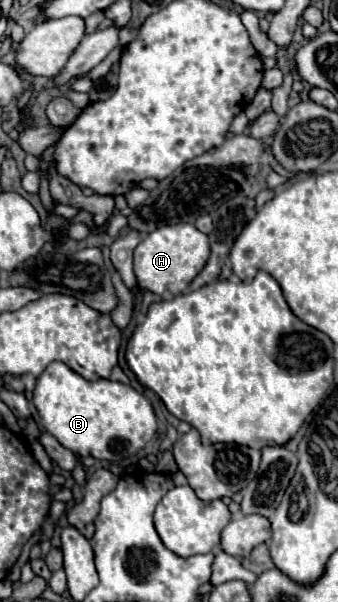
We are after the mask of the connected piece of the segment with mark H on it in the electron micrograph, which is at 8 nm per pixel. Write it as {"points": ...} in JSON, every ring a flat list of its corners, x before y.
{"points":[[190,223,166,225,146,235,136,247,134,273,138,277,140,289,148,289,158,295,170,289,174,295,180,295,186,291,192,279,202,271,208,257,210,257,210,245,208,245,208,237,202,231,198,231]]}

